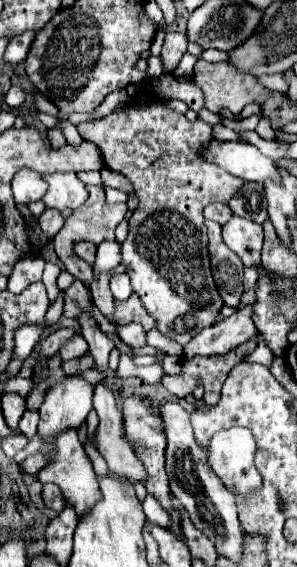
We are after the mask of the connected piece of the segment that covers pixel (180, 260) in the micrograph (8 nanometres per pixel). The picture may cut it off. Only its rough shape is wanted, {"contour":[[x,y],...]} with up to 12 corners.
{"contour":[[152,92],[78,124],[132,182],[122,262],[182,346],[224,306],[202,210],[244,184]]}

